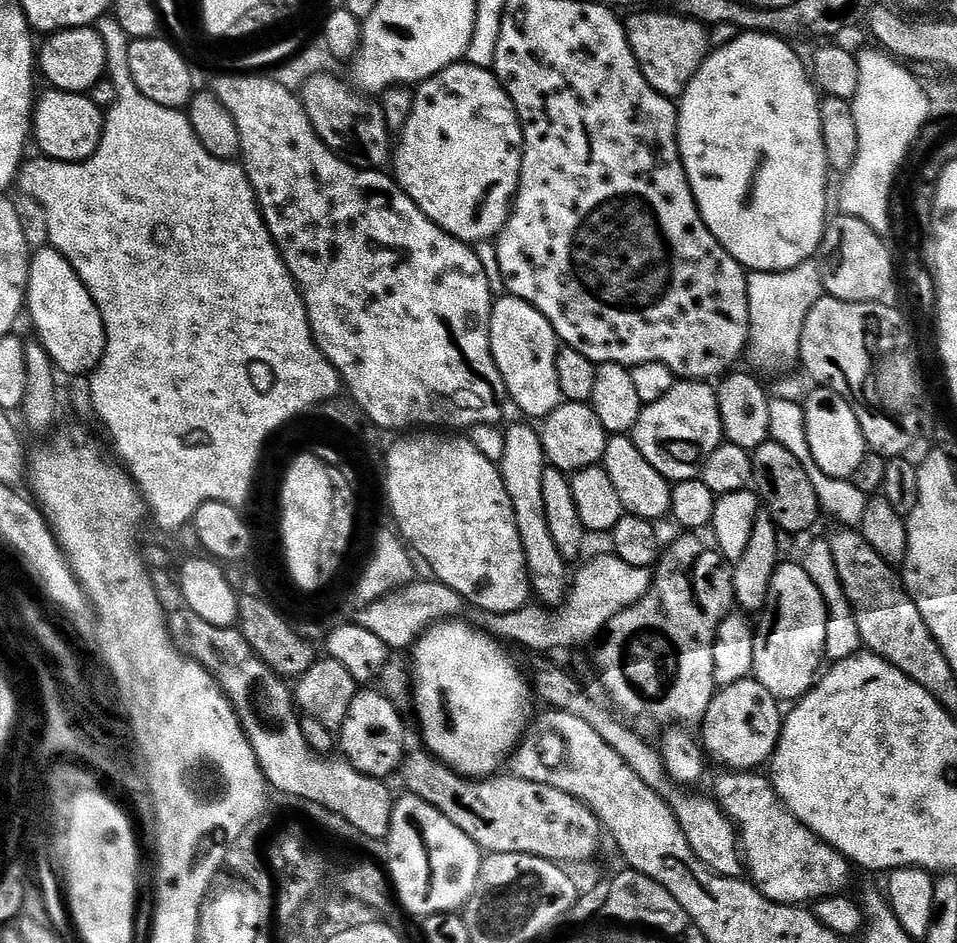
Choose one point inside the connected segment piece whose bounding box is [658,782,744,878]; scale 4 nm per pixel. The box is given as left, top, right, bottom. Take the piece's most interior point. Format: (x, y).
(712, 835)

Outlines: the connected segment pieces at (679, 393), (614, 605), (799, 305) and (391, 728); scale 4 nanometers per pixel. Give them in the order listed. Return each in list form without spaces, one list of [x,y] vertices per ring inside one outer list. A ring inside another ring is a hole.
[[[681,379],[662,398],[641,407],[637,420],[640,428],[633,426],[630,431],[633,443],[640,440],[638,450],[644,448],[642,457],[669,482],[697,479],[698,466],[724,440],[716,388],[710,385],[708,382]]]
[[[614,554],[607,555],[596,556],[588,561],[585,559],[577,572],[575,569],[566,599],[555,610],[548,606],[527,606],[513,613],[477,611],[474,617],[476,627],[501,642],[521,644],[529,648],[532,654],[552,654],[555,648],[576,648],[579,644],[590,643],[592,639],[595,641],[623,608],[636,604],[648,593],[653,577],[649,569],[626,566],[622,558]]]
[[[806,260],[786,271],[752,271],[747,276],[747,306],[750,310],[746,350],[758,364],[795,363],[799,359],[802,330],[810,310],[825,295],[819,265]]]
[[[357,691],[354,702],[350,702],[350,710],[346,714],[346,722],[342,725],[338,733],[338,748],[343,759],[349,764],[353,764],[359,772],[367,776],[377,778],[388,778],[388,775],[395,773],[399,769],[405,755],[404,748],[404,720],[400,717],[401,710],[395,703],[388,699],[383,691],[364,692]]]

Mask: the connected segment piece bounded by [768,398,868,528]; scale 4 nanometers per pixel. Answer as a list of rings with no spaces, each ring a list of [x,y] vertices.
[[[777,398],[769,401],[770,406],[770,430],[769,437],[779,442],[781,446],[793,454],[794,458],[802,464],[802,470],[810,479],[810,484],[814,488],[815,496],[819,499],[821,511],[834,518],[836,523],[843,527],[854,528],[860,523],[868,496],[858,490],[849,479],[834,479],[824,474],[817,466],[812,452],[807,434],[804,431],[804,409],[797,402],[788,402]]]

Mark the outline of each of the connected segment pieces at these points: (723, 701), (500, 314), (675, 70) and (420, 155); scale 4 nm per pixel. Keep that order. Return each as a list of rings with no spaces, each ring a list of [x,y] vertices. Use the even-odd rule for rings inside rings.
[[[747,678],[726,685],[717,691],[712,697],[704,719],[704,738],[702,747],[709,757],[712,756],[724,770],[747,772],[760,770],[771,761],[776,753],[776,747],[780,741],[780,726],[782,723],[781,701],[766,690],[754,678]]]
[[[511,294],[497,299],[488,323],[487,347],[492,347],[492,360],[504,379],[508,396],[528,416],[543,418],[562,402],[556,369],[558,337],[547,318],[522,298]]]
[[[640,10],[635,14],[629,15],[632,17],[626,20],[628,47],[634,54],[638,66],[646,78],[646,82],[650,82],[650,86],[654,90],[658,90],[658,94],[669,98],[678,98],[684,92],[684,88],[690,82],[690,78],[694,78],[694,74],[700,69],[705,56],[707,56],[710,51],[708,36],[704,33],[707,32],[705,25],[699,24],[697,20],[687,20],[685,16],[679,14],[667,16],[664,12],[644,11],[645,10]]]
[[[457,62],[450,67],[442,69],[436,76],[423,81],[415,89],[416,97],[412,100],[412,109],[408,112],[408,117],[404,120],[404,129],[394,144],[394,155],[390,161],[391,171],[394,179],[399,184],[400,189],[409,196],[416,205],[444,232],[448,232],[456,240],[463,240],[469,246],[477,246],[483,240],[491,241],[500,235],[504,228],[505,221],[508,220],[508,213],[512,211],[512,201],[516,195],[516,187],[520,184],[520,158],[524,150],[524,129],[520,126],[520,115],[516,113],[516,107],[508,92],[495,74],[495,71],[479,68],[467,62]]]

